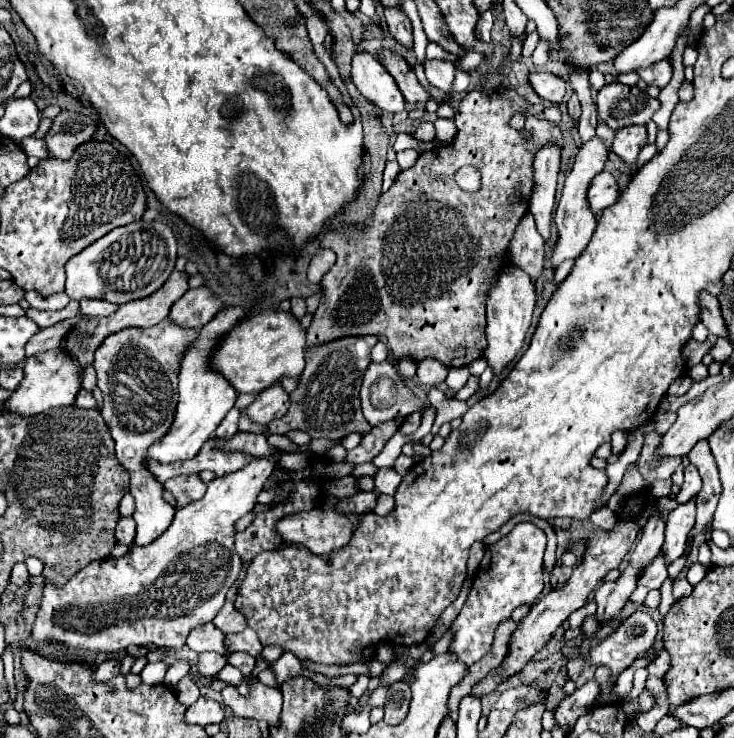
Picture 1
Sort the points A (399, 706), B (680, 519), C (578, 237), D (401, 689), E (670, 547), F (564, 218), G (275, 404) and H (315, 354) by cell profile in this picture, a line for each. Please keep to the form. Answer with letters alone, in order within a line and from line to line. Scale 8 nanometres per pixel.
A D
B E
C F
G
H

